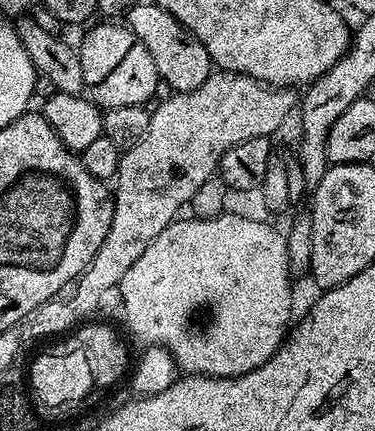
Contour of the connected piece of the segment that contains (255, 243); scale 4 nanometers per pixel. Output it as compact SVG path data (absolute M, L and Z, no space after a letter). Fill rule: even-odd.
M230 211L213 218L176 219L145 251L141 259L125 271L117 289L127 289L127 301L121 309L131 309L131 321L143 337L155 337L166 347L184 374L208 377L240 377L262 367L283 344L288 332L290 293L293 278L287 265L287 239L271 225L251 217L234 217ZM213 298L217 307L217 325L203 339L189 337L178 329L187 307L199 300Z

